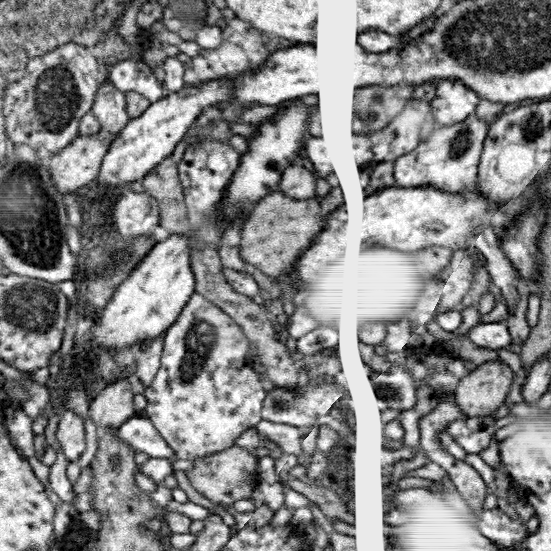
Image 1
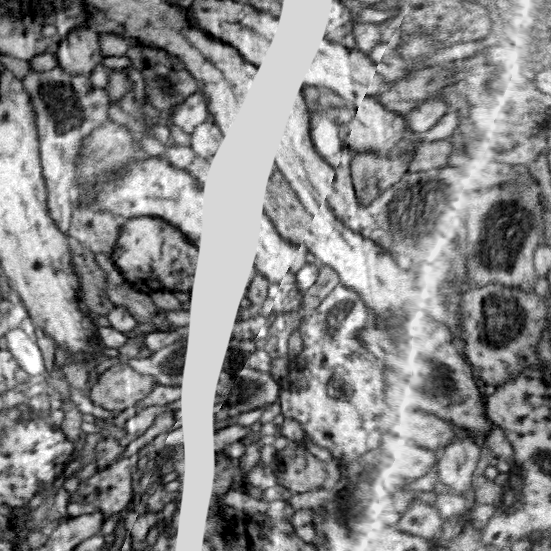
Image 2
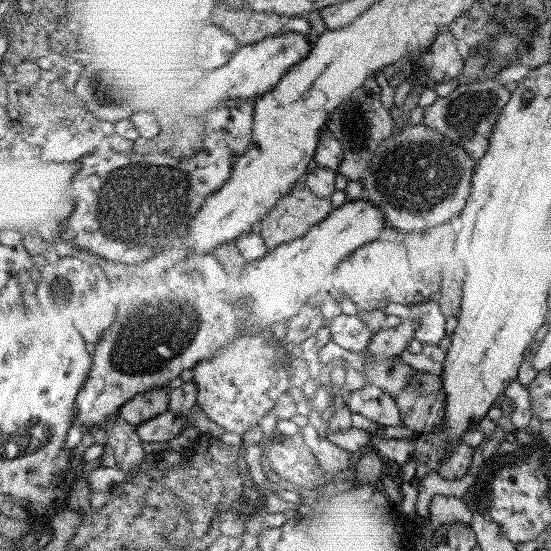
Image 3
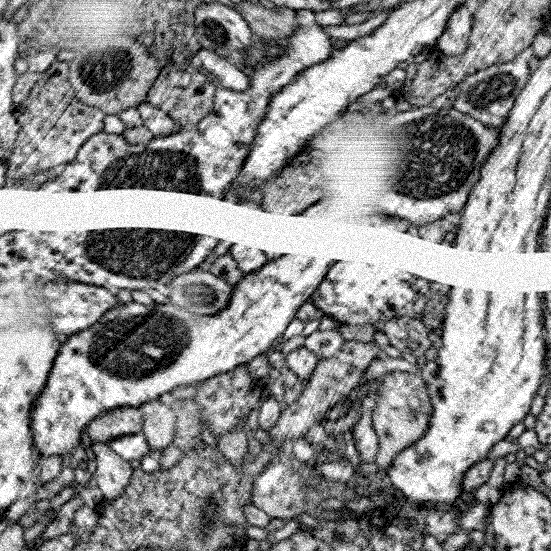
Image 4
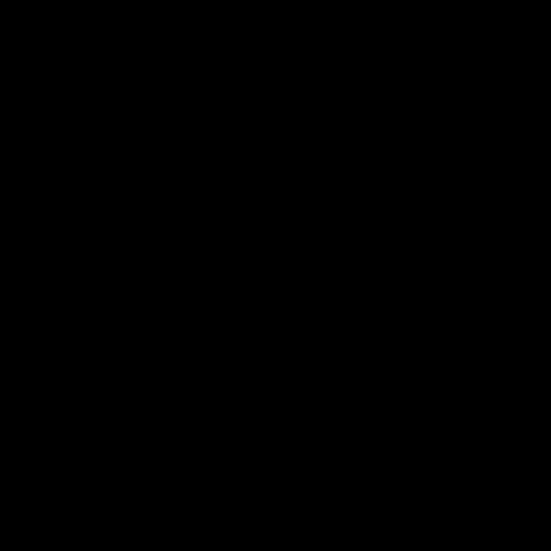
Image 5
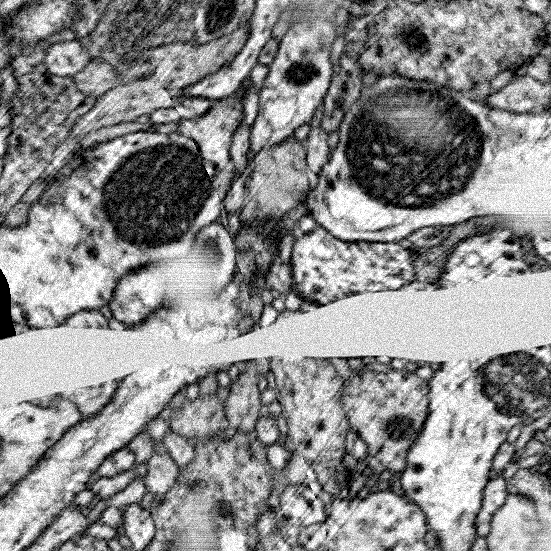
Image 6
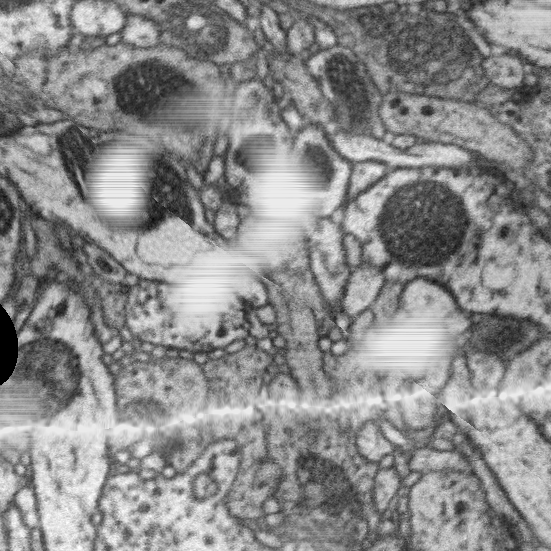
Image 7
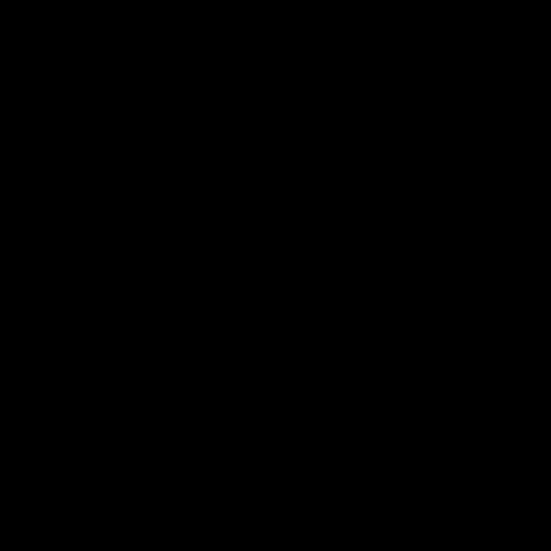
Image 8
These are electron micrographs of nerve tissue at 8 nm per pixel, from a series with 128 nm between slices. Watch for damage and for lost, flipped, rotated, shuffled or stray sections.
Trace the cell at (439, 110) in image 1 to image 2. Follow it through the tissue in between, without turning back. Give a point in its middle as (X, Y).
(76, 53)

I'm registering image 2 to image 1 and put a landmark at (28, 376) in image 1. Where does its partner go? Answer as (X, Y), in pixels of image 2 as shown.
(515, 396)

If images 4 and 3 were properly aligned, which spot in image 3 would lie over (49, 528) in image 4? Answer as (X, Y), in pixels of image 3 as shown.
(66, 520)

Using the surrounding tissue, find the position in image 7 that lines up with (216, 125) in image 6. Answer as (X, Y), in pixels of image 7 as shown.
(354, 186)

